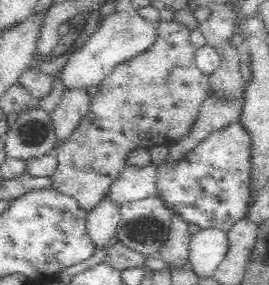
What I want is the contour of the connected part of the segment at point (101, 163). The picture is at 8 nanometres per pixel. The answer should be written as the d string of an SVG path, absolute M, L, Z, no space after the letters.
M175 20L158 24L158 41L144 53L126 63L120 63L99 85L99 91L91 98L88 113L71 131L69 138L59 142L54 153L58 167L52 175L52 189L74 198L85 210L91 210L110 191L110 185L118 179L127 166L126 158L136 147L149 149L168 145L184 137L193 126L202 101L208 95L209 76L204 75L195 65L196 46L190 41L191 30Z

